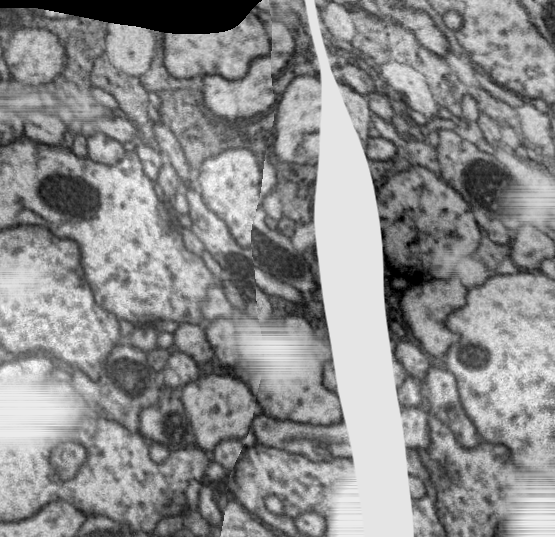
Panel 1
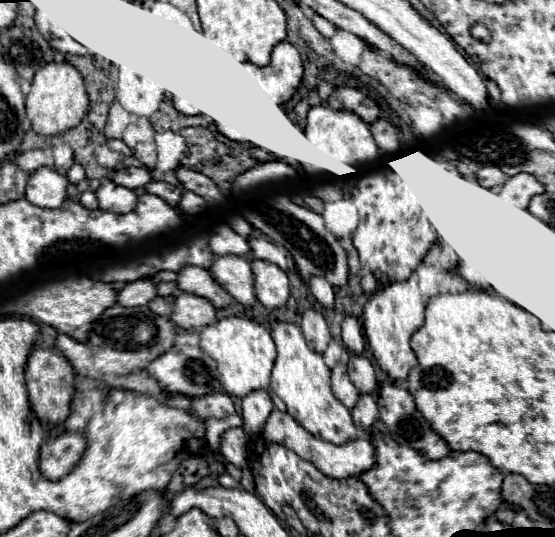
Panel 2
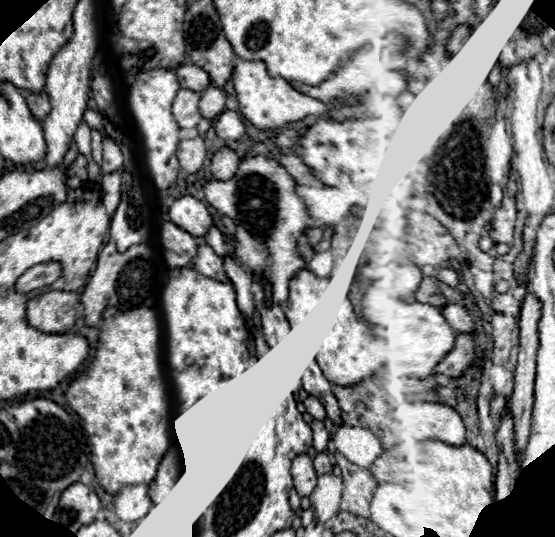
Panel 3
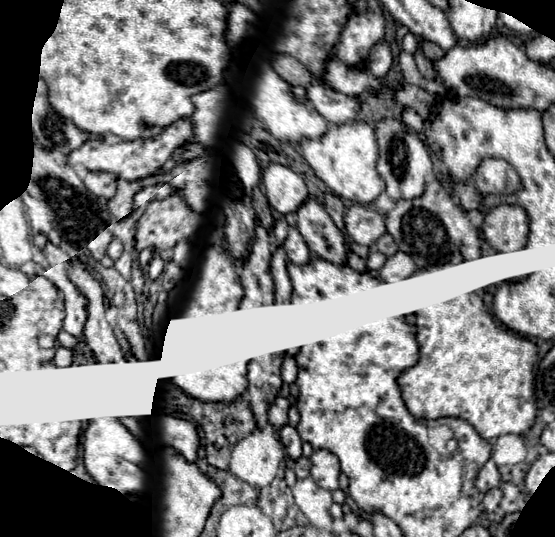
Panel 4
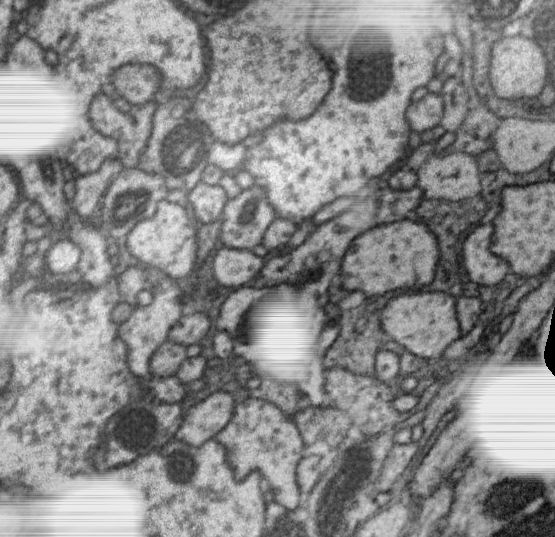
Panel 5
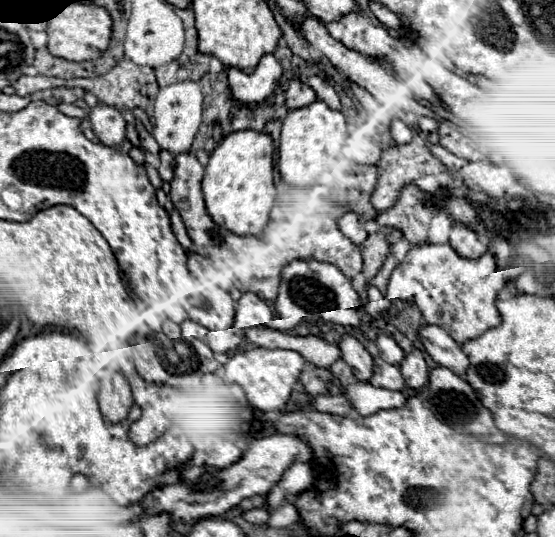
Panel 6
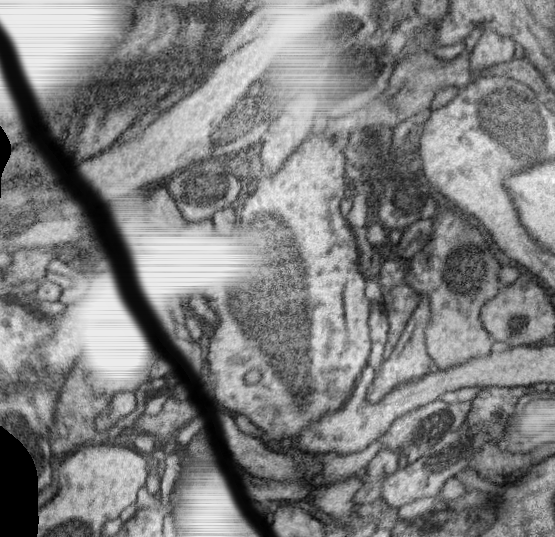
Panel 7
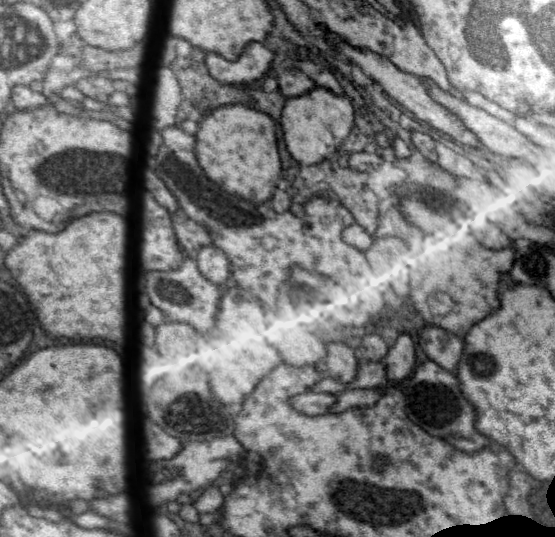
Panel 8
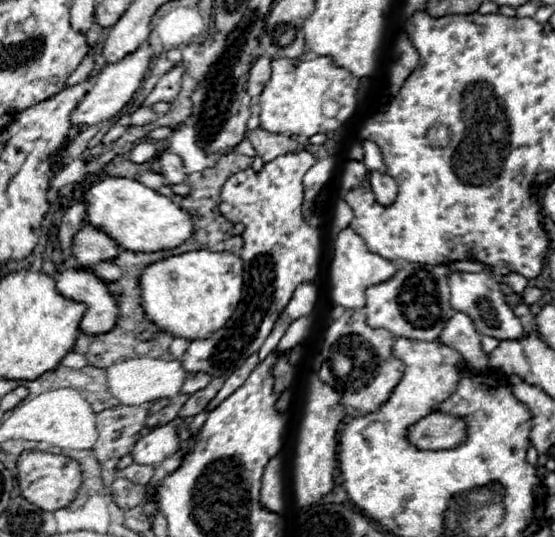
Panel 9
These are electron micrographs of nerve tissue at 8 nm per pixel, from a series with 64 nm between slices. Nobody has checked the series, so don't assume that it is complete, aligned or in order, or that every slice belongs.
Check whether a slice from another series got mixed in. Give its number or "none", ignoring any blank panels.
7

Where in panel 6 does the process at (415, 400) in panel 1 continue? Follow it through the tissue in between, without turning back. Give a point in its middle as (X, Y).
(414, 371)

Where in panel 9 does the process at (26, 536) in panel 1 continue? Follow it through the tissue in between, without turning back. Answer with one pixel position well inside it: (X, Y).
(550, 420)

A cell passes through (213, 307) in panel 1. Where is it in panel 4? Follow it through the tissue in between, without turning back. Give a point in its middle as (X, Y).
(296, 248)

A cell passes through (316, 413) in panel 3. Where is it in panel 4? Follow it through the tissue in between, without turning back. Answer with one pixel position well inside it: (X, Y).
(278, 413)

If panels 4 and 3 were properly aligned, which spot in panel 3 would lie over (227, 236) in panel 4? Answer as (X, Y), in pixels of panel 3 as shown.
(292, 262)

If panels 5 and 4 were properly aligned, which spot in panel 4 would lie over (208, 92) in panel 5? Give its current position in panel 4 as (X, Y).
(475, 309)

